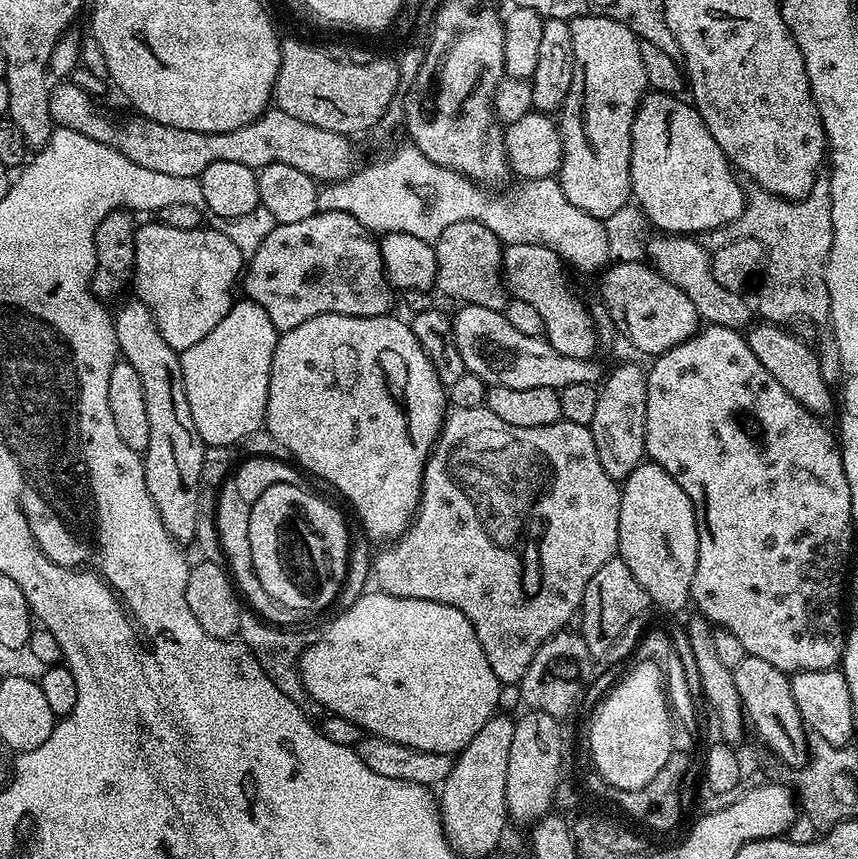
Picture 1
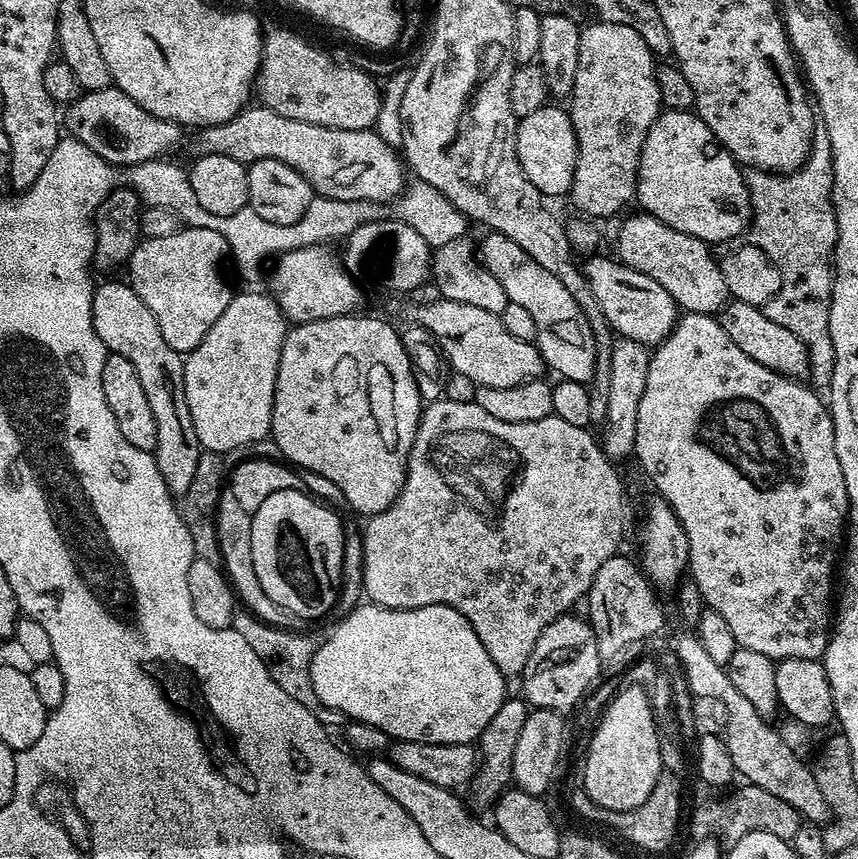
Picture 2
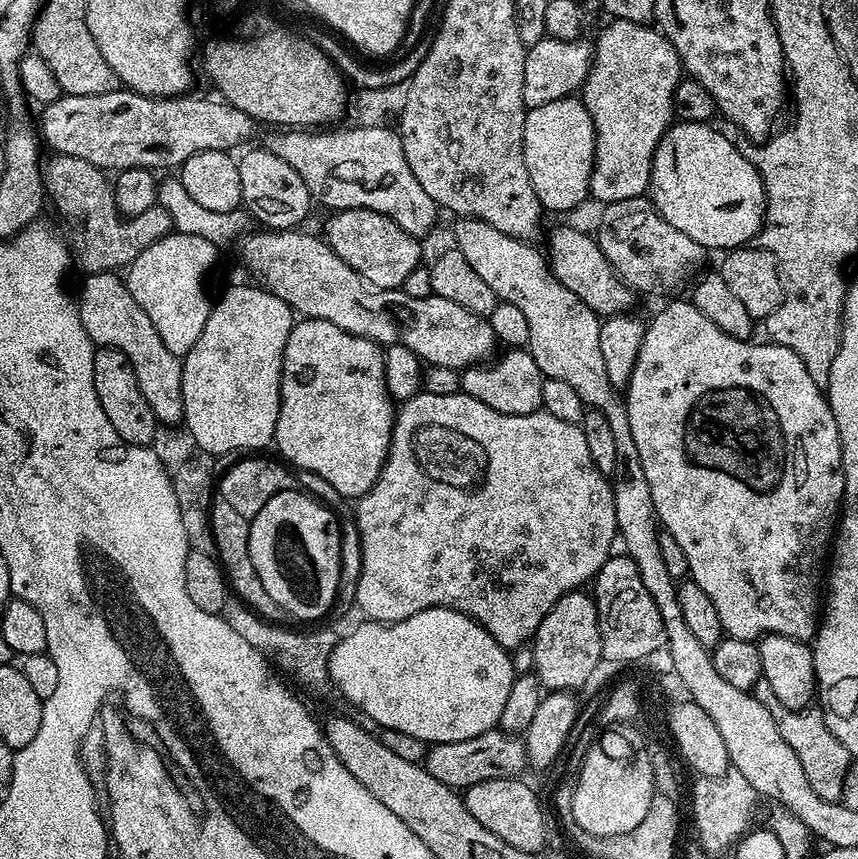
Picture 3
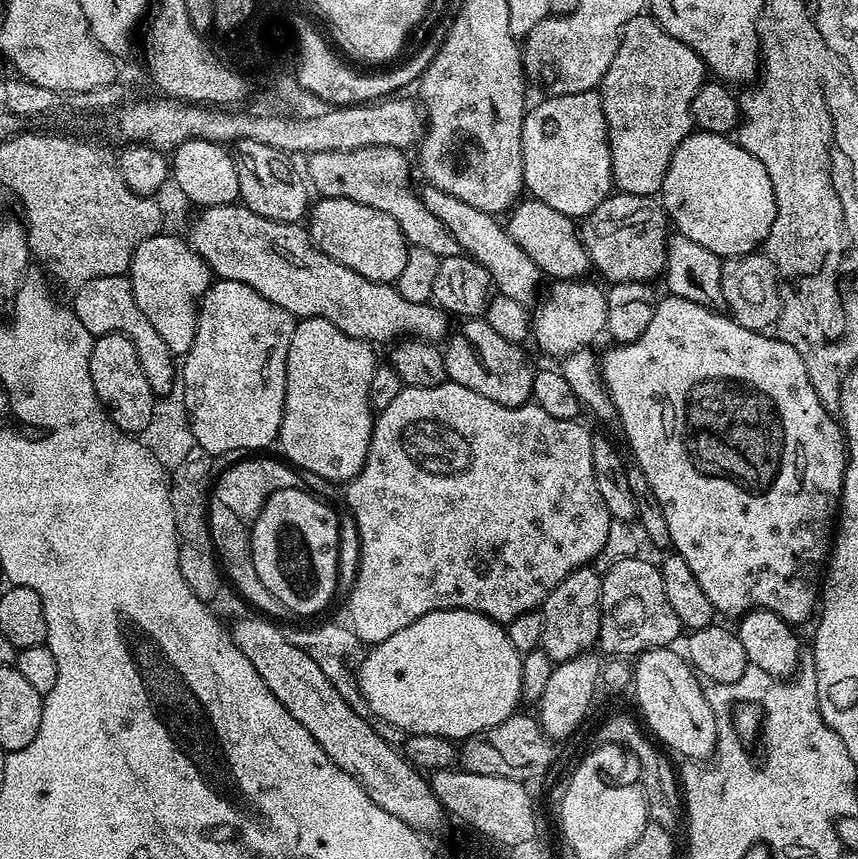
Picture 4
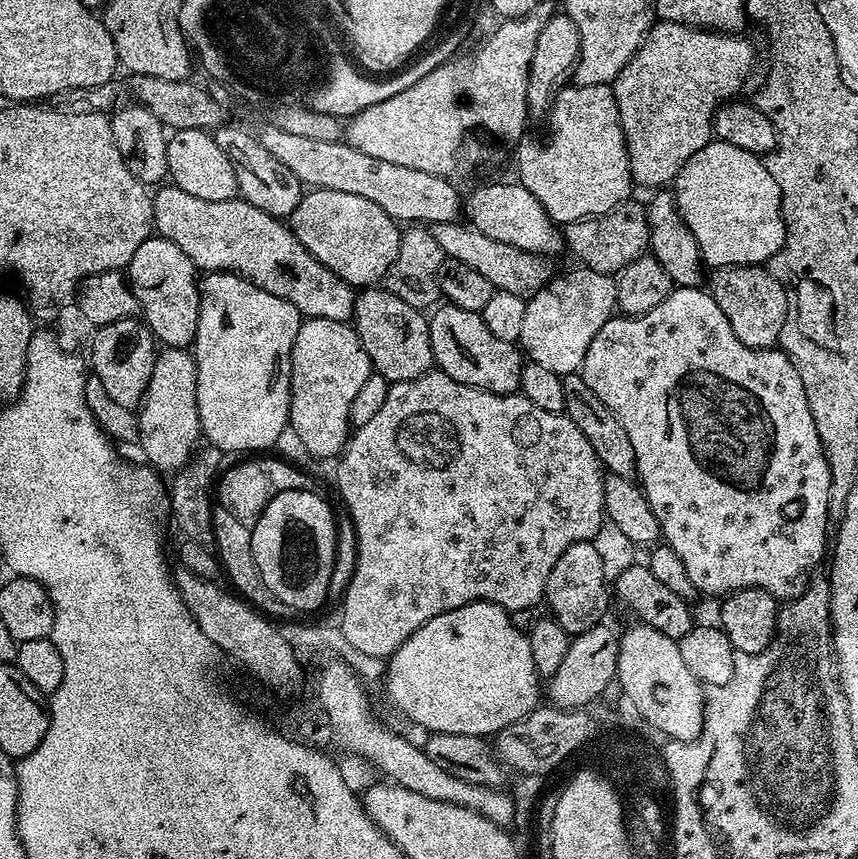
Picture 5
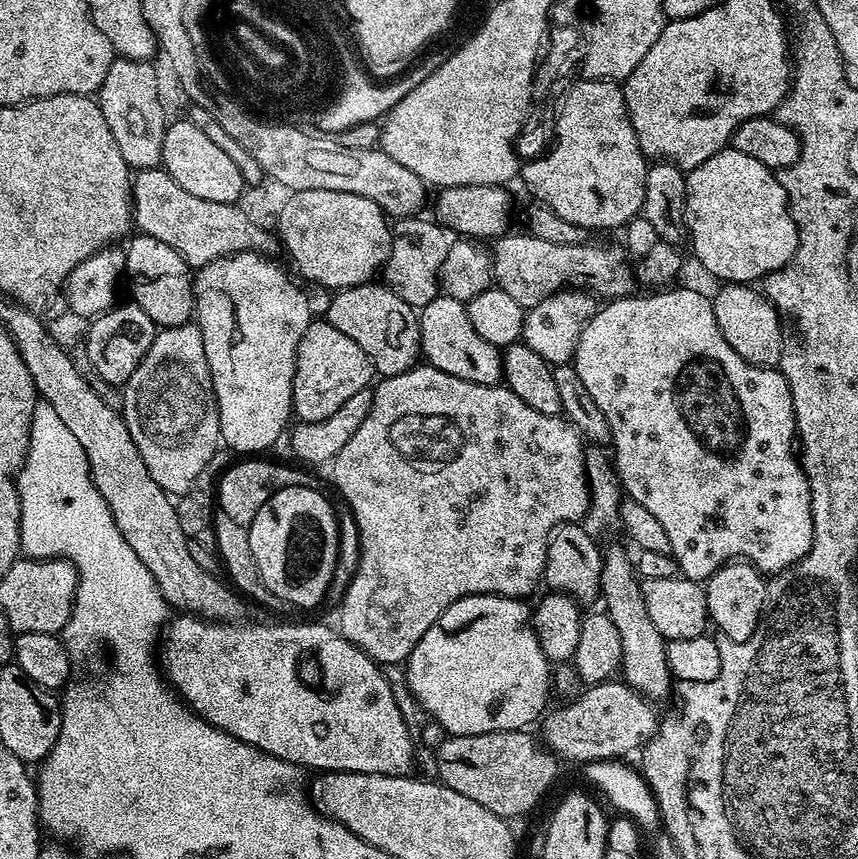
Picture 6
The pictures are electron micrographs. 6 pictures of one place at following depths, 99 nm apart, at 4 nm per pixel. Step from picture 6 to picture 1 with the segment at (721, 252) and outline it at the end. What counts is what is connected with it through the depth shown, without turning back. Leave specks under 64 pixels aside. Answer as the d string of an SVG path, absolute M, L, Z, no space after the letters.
M649 91L641 100L634 126L630 150L632 196L647 223L664 234L699 234L715 228L727 228L744 212L744 188L735 180L734 169L722 154L722 146L714 142L714 134L706 130L706 122L691 103L680 96L667 96Z

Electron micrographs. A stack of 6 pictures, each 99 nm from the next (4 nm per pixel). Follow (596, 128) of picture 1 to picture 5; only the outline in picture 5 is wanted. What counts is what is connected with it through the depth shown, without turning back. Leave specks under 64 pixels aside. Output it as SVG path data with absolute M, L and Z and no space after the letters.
M669 20L653 23L652 29L638 46L634 58L630 58L630 62L626 62L624 69L616 75L616 79L610 85L614 98L618 102L618 118L622 122L622 134L628 151L633 185L640 187L641 184L644 188L652 188L651 190L660 190L671 185L675 181L676 175L682 170L682 166L686 166L686 162L690 158L694 158L694 154L698 154L698 150L702 150L702 146L712 143L714 139L712 135L712 115L716 113L716 109L721 104L739 97L743 93L740 91L743 90L744 83L751 78L752 67L755 64L756 48L744 37L744 34L725 34L702 28L687 28L684 24L675 24Z

